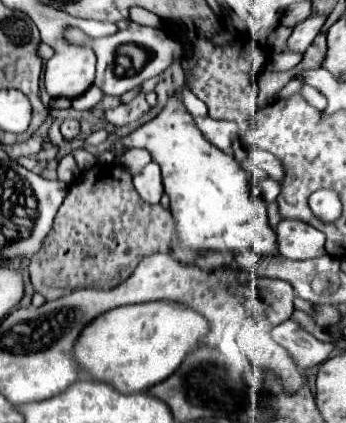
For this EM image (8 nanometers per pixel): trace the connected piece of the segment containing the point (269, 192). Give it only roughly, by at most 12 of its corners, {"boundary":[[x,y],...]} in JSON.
{"boundary":[[254,179],[254,189],[264,201],[274,201],[282,185],[274,179]]}

